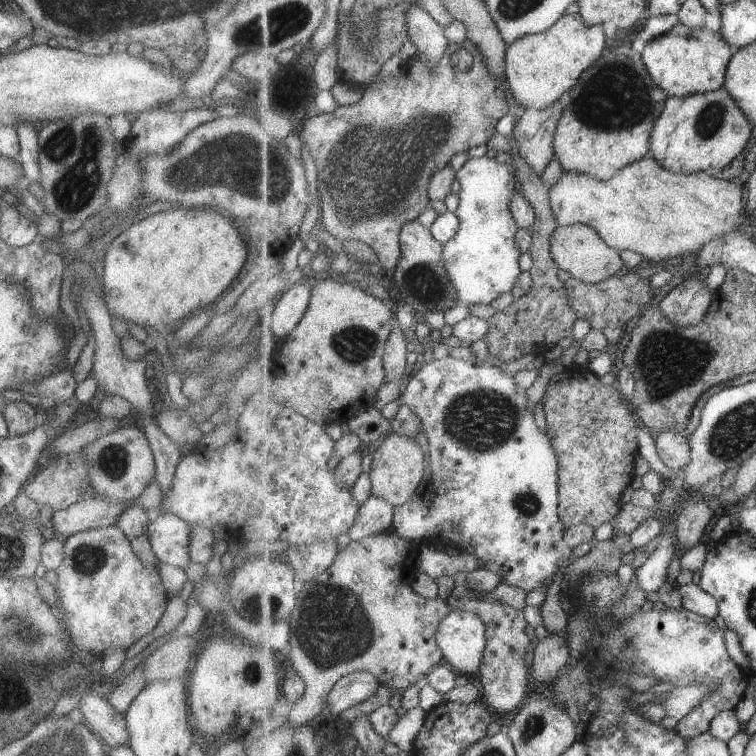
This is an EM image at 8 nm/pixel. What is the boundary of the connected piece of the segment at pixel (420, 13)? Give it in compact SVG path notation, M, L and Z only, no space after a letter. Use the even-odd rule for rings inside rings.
M413 4L411 9L409 25L414 55L436 67L451 43L445 27L436 22L428 11L421 10L417 4Z

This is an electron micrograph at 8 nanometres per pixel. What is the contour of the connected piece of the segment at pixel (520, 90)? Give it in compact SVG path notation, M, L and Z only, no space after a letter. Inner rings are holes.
M579 13L565 14L548 30L518 39L507 52L507 79L525 110L548 109L581 81L582 75L604 56L608 36L604 24L590 26Z

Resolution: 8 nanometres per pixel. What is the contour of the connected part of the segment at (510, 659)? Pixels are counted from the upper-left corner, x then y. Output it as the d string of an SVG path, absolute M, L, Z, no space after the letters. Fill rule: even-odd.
M492 592L482 593L484 597L464 597L450 600L454 609L470 610L484 619L488 630L488 644L481 672L481 682L484 689L483 702L496 712L512 712L520 709L526 702L530 684L532 665L529 662L530 651L534 650L534 641L528 618L524 610L518 610L497 599Z

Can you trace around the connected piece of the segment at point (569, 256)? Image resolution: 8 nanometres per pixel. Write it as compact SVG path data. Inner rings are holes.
M584 223L560 225L553 234L553 253L562 270L587 283L608 280L627 265L621 251L610 246L596 228Z

